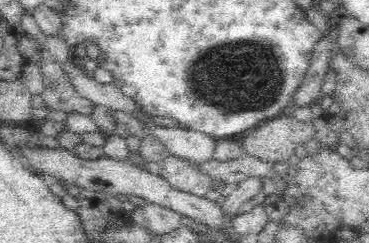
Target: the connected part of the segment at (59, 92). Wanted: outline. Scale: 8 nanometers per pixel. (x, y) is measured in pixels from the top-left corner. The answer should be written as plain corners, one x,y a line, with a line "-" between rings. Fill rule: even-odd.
35,42
35,50
39,56
39,68
43,74
43,104
47,111
65,112
69,117
74,114
91,117
93,103
79,94
69,82
64,72
61,72
60,64
49,51
49,47

